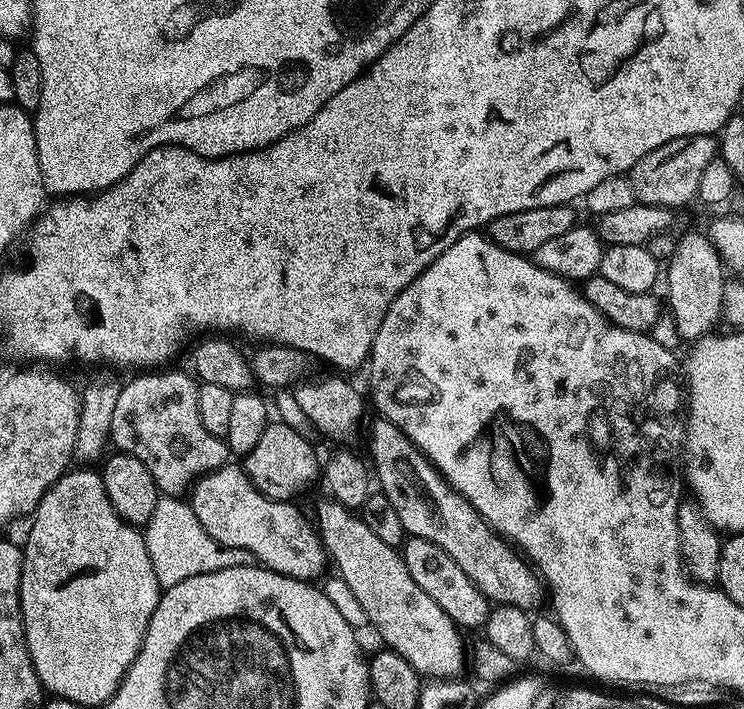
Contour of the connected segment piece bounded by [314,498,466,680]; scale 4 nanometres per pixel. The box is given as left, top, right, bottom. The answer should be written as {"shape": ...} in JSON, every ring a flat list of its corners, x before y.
{"shape":[[325,498,316,504,316,516,314,523,316,530,320,534,320,540,324,544,324,551,327,552,331,567,336,567,335,575,350,586,351,592,358,597,358,602,362,605,362,610,366,610,366,618,369,625,378,635,384,639,383,643,387,647,393,648,422,678,434,680,451,680,459,677,460,672,466,668,466,644,464,648,465,633,457,628,456,624,446,614,446,610,441,610,433,600,418,587,418,582,410,578,410,570,406,570,406,562,403,555,397,549,386,546,382,538,374,535,374,530,364,524,359,515,353,514,336,499]]}

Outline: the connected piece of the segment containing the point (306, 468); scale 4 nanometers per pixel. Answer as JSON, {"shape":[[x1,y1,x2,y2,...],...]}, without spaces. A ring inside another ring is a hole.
{"shape":[[269,422,266,430,262,430,262,438,243,457,244,473,252,479,252,484,260,493,271,500,291,501,292,496,304,492,312,483,319,481,322,476,322,460,316,457,307,438,296,428,288,424]]}

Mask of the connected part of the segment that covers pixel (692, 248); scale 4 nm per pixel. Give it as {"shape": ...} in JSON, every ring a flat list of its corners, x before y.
{"shape":[[700,234,700,236,680,236,676,242,676,249,674,250,674,254,671,259,666,262,666,280,668,276,668,300,666,296,666,306,672,310,670,311,670,317,674,321,677,326,677,334,680,335,681,341,684,342,695,342,700,340,702,337,709,335,713,331,712,328,716,323,721,323,722,317,724,315,724,285,726,283,726,269,724,267,723,260,720,259,720,255,718,254,716,248,713,246,711,242,708,241,707,235]]}

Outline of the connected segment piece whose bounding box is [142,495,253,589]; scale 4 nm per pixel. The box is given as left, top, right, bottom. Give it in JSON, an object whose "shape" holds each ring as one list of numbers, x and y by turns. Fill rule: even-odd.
{"shape":[[161,495,154,514,150,514,150,522,143,525,142,535,161,589,178,586,178,582,186,582,186,578,198,578,198,574,253,563,252,555,246,550,227,548,210,538,210,534,202,530,202,522,198,522,191,503,179,496]]}

